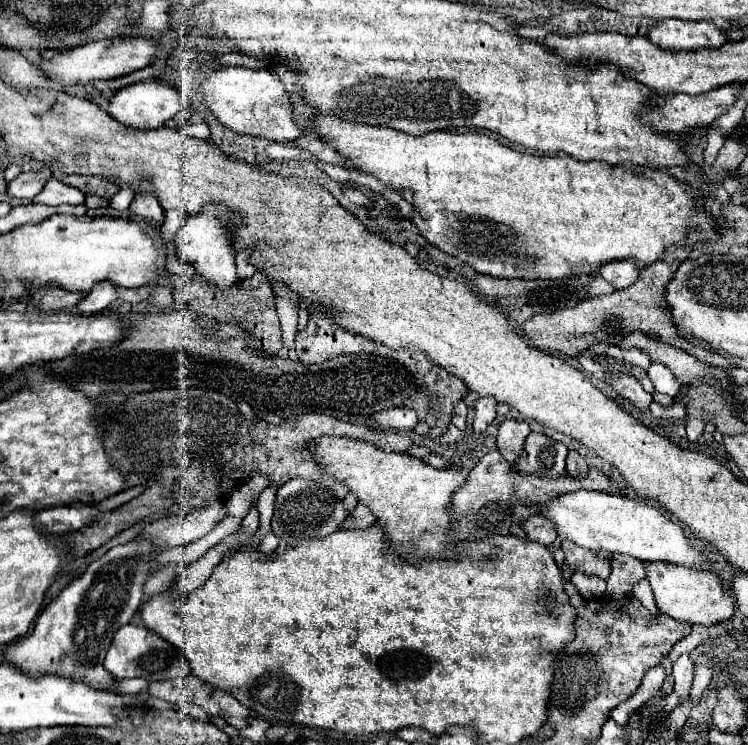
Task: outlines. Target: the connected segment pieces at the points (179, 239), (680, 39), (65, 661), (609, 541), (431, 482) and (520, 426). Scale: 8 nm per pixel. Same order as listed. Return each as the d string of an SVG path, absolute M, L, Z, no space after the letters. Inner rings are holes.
M206 205L200 215L188 217L184 227L174 235L174 246L176 256L180 261L190 263L196 273L208 281L210 285L218 289L228 289L238 281L236 277L236 265L234 265L234 251L232 251L232 241L230 241L230 227L240 223L240 217L236 211L226 209L224 205L216 207Z
M662 19L656 21L648 39L666 51L680 49L704 49L704 47L720 47L726 43L726 35L710 21L682 21L682 19Z
M146 539L110 549L104 557L96 559L80 579L70 581L40 613L32 635L22 637L18 643L4 649L6 661L32 677L56 675L98 691L116 693L112 689L116 677L104 669L104 657L114 633L122 625L128 625L138 613L144 601L142 587L150 577L150 563L156 561L158 553L160 551Z
M574 491L540 503L538 511L554 523L558 533L554 541L556 547L560 547L562 541L572 541L584 549L626 553L640 561L668 561L684 567L694 567L698 571L710 569L706 565L706 551L698 551L690 545L680 523L664 517L660 509L646 505L640 499L628 499L622 495L598 491Z
M320 437L310 443L308 451L312 453L314 461L328 473L330 477L342 481L352 495L356 495L358 503L366 505L378 525L384 529L384 537L392 541L390 549L402 557L404 561L420 561L420 559L440 559L440 557L452 557L452 547L458 543L448 537L448 505L450 505L450 495L464 485L468 477L468 469L436 469L426 465L424 461L410 457L406 453L386 453L382 449L376 449L374 445L368 445L366 441L352 441L346 437Z
M508 419L498 427L498 437L496 437L496 445L498 451L502 453L502 457L508 463L514 463L516 457L520 455L524 441L530 433L528 423L510 423Z

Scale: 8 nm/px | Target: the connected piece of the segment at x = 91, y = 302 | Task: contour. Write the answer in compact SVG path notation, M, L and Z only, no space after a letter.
M102 281L102 283L96 283L86 295L84 299L80 301L80 305L76 305L76 309L80 313L86 313L86 315L92 315L92 313L98 313L102 309L108 309L108 305L116 299L116 287L108 281Z

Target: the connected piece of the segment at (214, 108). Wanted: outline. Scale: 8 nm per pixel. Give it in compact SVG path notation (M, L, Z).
M222 67L200 83L204 105L228 129L240 135L264 137L270 141L294 141L302 135L292 119L292 105L284 85L271 69L254 70L247 67Z

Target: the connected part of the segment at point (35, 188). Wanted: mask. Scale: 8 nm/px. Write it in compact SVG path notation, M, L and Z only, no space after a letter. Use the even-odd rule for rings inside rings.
M48 167L40 169L40 171L28 171L28 173L22 173L18 175L14 181L8 183L8 195L12 197L18 197L18 199L34 199L44 183L52 177L52 171Z

